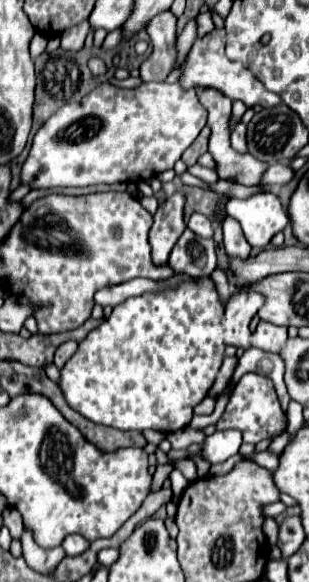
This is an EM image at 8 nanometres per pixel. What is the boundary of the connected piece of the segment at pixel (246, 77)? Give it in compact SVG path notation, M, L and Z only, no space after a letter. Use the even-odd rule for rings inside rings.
M224 28L215 29L209 35L197 39L189 51L189 59L187 59L187 67L183 71L181 83L187 85L189 89L195 85L201 87L215 87L219 91L223 91L229 99L241 99L247 107L253 105L261 105L261 107L273 107L281 103L281 97L269 89L265 89L265 85L241 63L227 59L225 55L226 47L226 31Z

